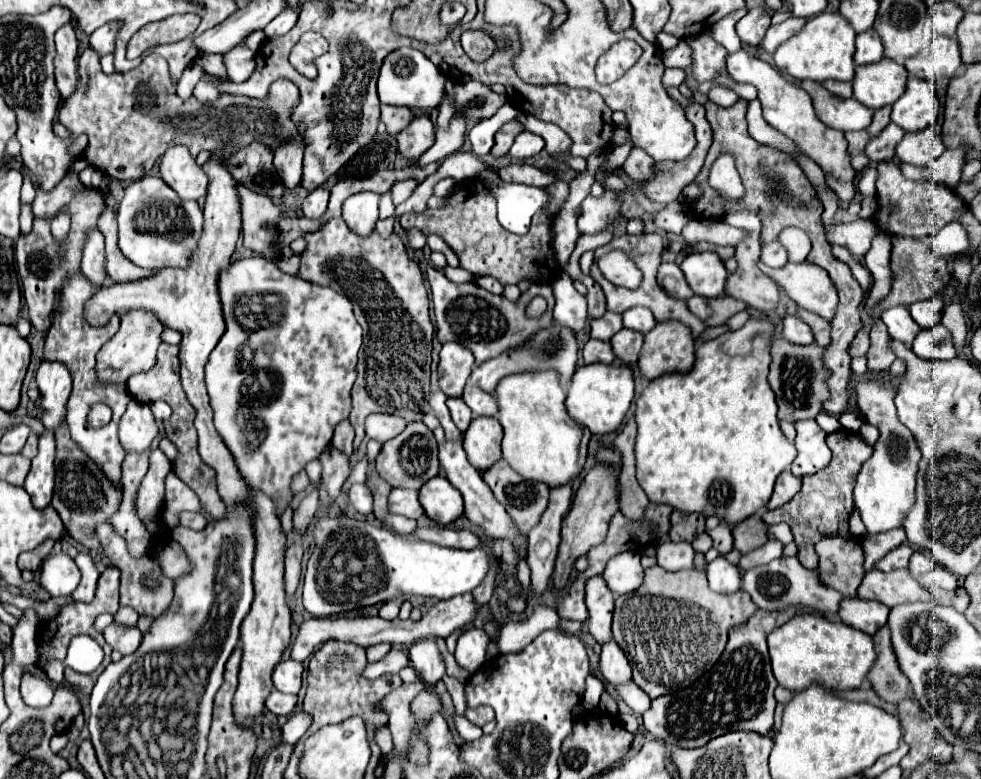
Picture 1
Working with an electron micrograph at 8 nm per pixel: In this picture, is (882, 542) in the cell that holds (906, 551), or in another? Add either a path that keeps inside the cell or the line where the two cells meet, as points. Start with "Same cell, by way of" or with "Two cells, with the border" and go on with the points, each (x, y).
Two cells, with the border (875, 568), (875, 563), (879, 562), (891, 549), (895, 549), (895, 547), (899, 547), (899, 545), (907, 542)

